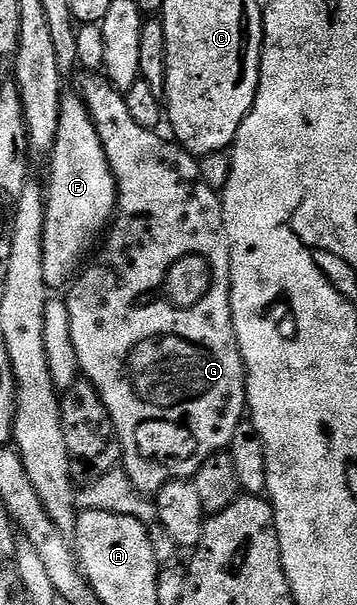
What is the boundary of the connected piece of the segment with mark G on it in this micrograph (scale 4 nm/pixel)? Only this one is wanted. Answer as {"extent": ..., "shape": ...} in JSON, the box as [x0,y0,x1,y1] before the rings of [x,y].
{"extent":[65,74,248,494],"shape":[[[86,74],[83,78],[80,99],[90,112],[94,129],[98,131],[98,141],[102,144],[114,180],[118,184],[118,206],[116,219],[105,237],[106,249],[99,254],[98,261],[90,269],[87,267],[69,285],[70,296],[67,295],[65,301],[68,306],[68,318],[72,318],[72,342],[76,346],[79,373],[96,386],[116,426],[116,434],[122,443],[121,467],[138,487],[139,492],[157,494],[168,482],[191,479],[198,473],[200,466],[204,466],[209,456],[229,449],[232,434],[236,434],[236,426],[244,422],[248,412],[246,367],[242,364],[242,355],[238,349],[230,313],[230,244],[226,241],[226,230],[222,227],[222,201],[219,193],[212,191],[200,178],[198,160],[177,143],[157,136],[159,133],[155,129],[140,126],[140,122],[136,122],[136,118],[128,114],[125,95],[101,75],[98,75],[99,77],[96,75],[98,74]]]}

